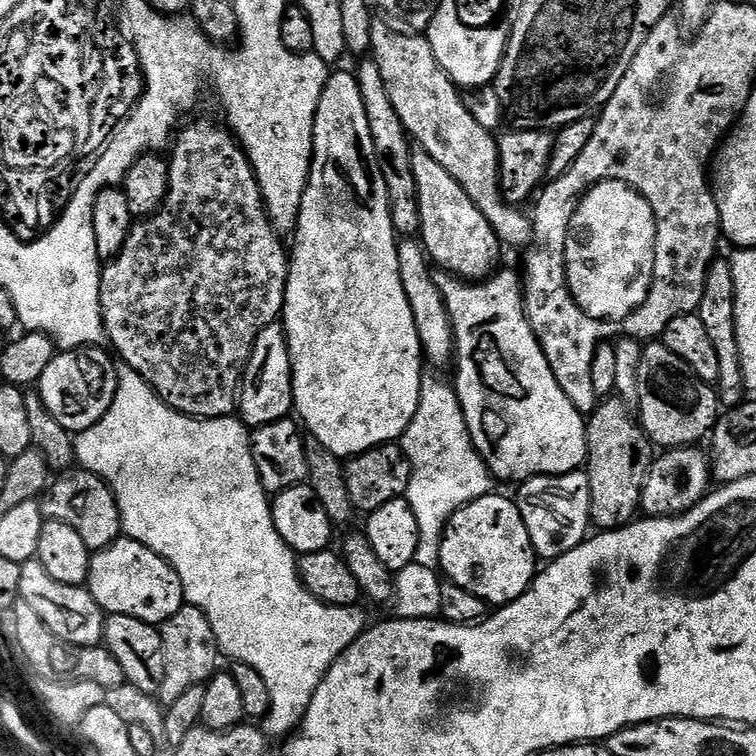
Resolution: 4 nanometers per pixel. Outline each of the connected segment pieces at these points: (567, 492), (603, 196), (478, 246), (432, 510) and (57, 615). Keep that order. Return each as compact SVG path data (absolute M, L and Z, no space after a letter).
M577 470L561 476L533 476L531 480L523 481L519 488L520 493L515 493L514 499L520 508L522 522L526 522L526 530L530 530L532 549L541 561L554 561L584 543L589 535L588 528L592 524L592 495L587 471Z
M603 180L580 200L567 234L564 262L568 289L588 317L619 322L646 300L654 278L656 238L653 208L628 184Z
M417 147L412 154L412 169L414 170L414 182L418 190L418 206L420 207L420 231L419 239L424 245L424 251L428 253L431 263L437 269L451 272L454 276L469 282L487 280L497 271L496 259L500 256L502 241L496 237L496 232L490 226L490 222L474 206L472 199L462 190L462 186L449 174L446 166L438 166L434 158L425 148Z
M436 378L421 379L419 408L411 419L410 426L399 439L399 444L411 464L411 480L405 492L405 499L411 506L414 516L418 521L418 549L415 551L415 563L434 570L440 568L441 542L444 537L445 527L449 518L460 508L471 501L489 495L496 484L495 479L480 456L480 452L473 446L472 435L466 426L465 414L457 398L455 389Z
M38 559L26 561L20 565L20 569L22 570L22 579L18 582L20 598L26 601L39 618L42 618L42 622L61 643L79 650L95 648L103 641L106 613L98 606L98 602L94 602L87 587L65 586L55 578L50 578L50 574L46 574L46 566L42 566L42 562Z

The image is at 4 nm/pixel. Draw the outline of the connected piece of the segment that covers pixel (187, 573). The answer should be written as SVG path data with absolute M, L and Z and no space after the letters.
M120 362L116 366L116 393L110 410L106 410L106 414L102 414L102 418L94 426L79 433L75 437L75 441L76 464L83 471L94 473L111 486L122 514L123 535L127 539L137 540L142 546L152 548L154 554L161 556L176 571L182 582L185 601L191 607L202 610L202 614L206 614L221 653L227 659L229 656L229 661L254 666L254 670L258 670L258 674L262 674L262 679L266 681L266 687L270 690L268 713L262 717L264 735L269 738L275 738L275 736L284 738L295 733L299 729L300 723L304 721L304 715L318 686L324 680L325 674L332 669L332 663L365 632L366 623L364 624L363 607L339 608L322 602L318 598L314 598L314 594L310 594L310 590L306 590L306 586L301 582L297 553L292 551L290 545L282 538L282 534L278 534L278 530L274 526L272 500L258 478L258 466L254 466L252 437L248 425L235 415L223 416L217 420L202 420L194 416L184 416L173 410L170 405L163 404L160 395L129 364Z

